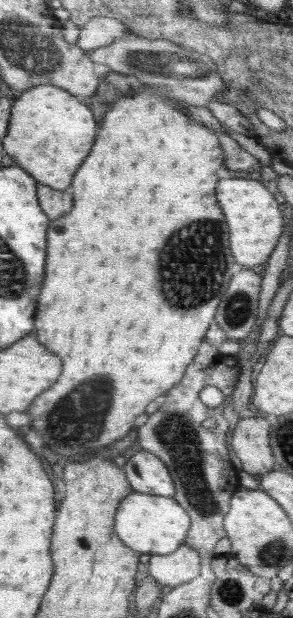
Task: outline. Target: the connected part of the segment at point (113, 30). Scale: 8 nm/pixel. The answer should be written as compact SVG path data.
M98 17L91 19L79 30L80 35L76 46L87 53L91 53L93 50L111 45L116 39L127 37L127 31L132 29L117 19Z

